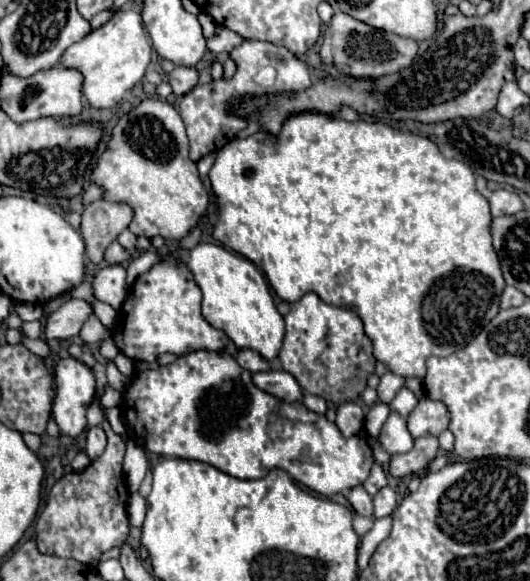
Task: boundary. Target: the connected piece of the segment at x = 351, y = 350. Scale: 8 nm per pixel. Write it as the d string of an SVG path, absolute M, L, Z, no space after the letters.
M309 292L291 304L289 314L285 316L283 346L277 356L281 368L291 372L305 392L341 404L361 396L361 382L365 390L367 378L375 368L371 350L371 340L365 336L363 322L355 312L331 306L315 292Z

